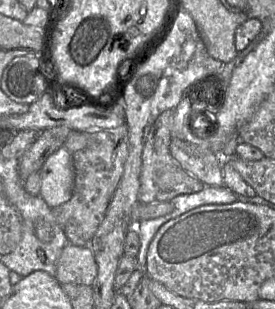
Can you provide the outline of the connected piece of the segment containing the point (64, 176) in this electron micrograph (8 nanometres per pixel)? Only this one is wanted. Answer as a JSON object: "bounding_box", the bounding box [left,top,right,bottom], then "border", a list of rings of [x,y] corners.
{"bounding_box":[40,146,74,209],"border":[[[61,146],[44,162],[40,172],[40,196],[53,209],[70,200],[74,188],[72,153]]]}

